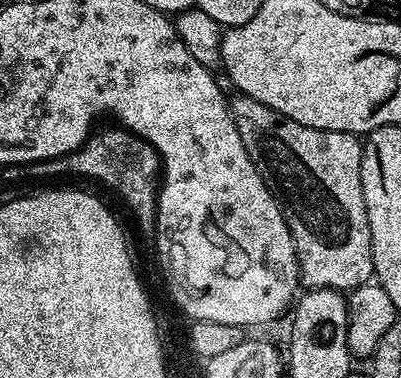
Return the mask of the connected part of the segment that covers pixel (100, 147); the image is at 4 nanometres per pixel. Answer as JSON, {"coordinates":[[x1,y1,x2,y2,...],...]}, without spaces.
{"coordinates":[[121,125,95,130,90,138,72,153,58,159,45,159,43,163,29,164,34,175,79,175,82,179,99,179,111,187,130,206,134,219,147,233,153,232,158,212,158,189,162,161,157,149,147,139,142,139]]}

